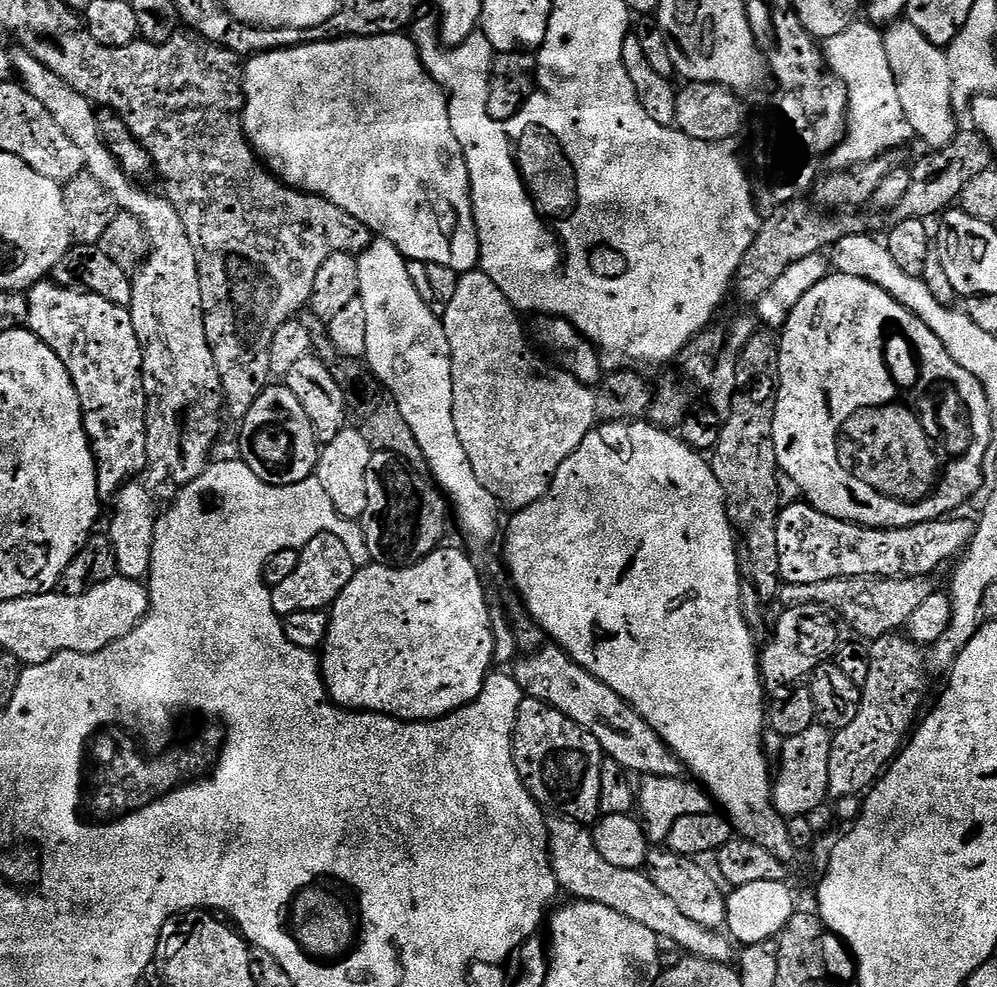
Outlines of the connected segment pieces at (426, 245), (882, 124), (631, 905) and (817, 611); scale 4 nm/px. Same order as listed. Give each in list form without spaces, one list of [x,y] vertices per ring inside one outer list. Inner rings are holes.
[[[411,35],[353,36],[342,40],[324,40],[320,44],[300,44],[296,48],[283,48],[277,52],[261,52],[253,55],[243,65],[242,71],[244,134],[273,176],[283,180],[290,188],[321,196],[334,206],[346,210],[346,214],[354,214],[354,218],[358,218],[358,222],[365,224],[379,239],[392,243],[408,262],[434,262],[438,266],[454,270],[457,274],[477,271],[480,263],[480,239],[472,213],[472,187],[464,148],[458,138],[454,138],[454,130],[450,126],[448,97],[425,70]]]
[[[858,20],[838,36],[826,40],[822,51],[828,67],[847,86],[848,118],[844,139],[829,153],[828,162],[833,171],[847,171],[867,164],[887,151],[899,149],[900,144],[915,137],[899,101],[883,33],[874,24]]]
[[[567,818],[552,819],[547,821],[548,857],[552,860],[557,885],[563,891],[565,888],[569,897],[610,906],[610,910],[618,910],[618,914],[638,922],[638,926],[646,926],[646,930],[657,937],[666,935],[672,938],[677,949],[685,948],[683,951],[689,956],[701,956],[710,962],[733,963],[734,944],[723,931],[703,928],[698,926],[698,922],[686,918],[686,914],[682,914],[682,910],[674,906],[674,901],[666,898],[666,894],[662,894],[662,890],[658,890],[658,886],[654,886],[652,879],[643,871],[606,862],[596,849],[595,835],[585,825]]]
[[[793,603],[791,607],[777,618],[772,641],[765,648],[763,645],[759,653],[760,675],[768,686],[792,686],[808,678],[816,667],[837,651],[842,640],[841,625],[827,604]]]

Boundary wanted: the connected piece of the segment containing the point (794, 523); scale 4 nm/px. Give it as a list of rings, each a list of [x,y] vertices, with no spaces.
[[[799,502],[781,507],[776,523],[778,530],[778,566],[780,579],[785,585],[821,584],[834,578],[854,578],[855,576],[926,576],[931,577],[935,568],[943,566],[947,560],[955,561],[971,544],[976,533],[976,524],[968,520],[945,518],[918,522],[905,528],[867,528],[864,524],[851,524],[849,520],[839,520],[827,516],[807,502]]]

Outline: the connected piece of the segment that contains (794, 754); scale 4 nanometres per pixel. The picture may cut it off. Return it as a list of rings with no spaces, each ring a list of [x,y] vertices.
[[[817,722],[810,726],[810,730],[802,730],[802,734],[789,736],[781,743],[784,745],[780,748],[780,776],[778,772],[772,790],[772,800],[781,816],[787,818],[812,812],[829,799],[828,775],[832,737],[833,733]]]

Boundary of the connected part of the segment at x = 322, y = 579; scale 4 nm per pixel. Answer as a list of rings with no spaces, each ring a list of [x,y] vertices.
[[[318,534],[318,538],[310,538],[307,546],[299,549],[299,554],[298,567],[294,574],[290,574],[290,578],[278,582],[271,589],[272,605],[282,618],[298,610],[331,609],[338,594],[346,590],[357,569],[346,546],[342,546],[342,542],[334,538],[334,534]]]

